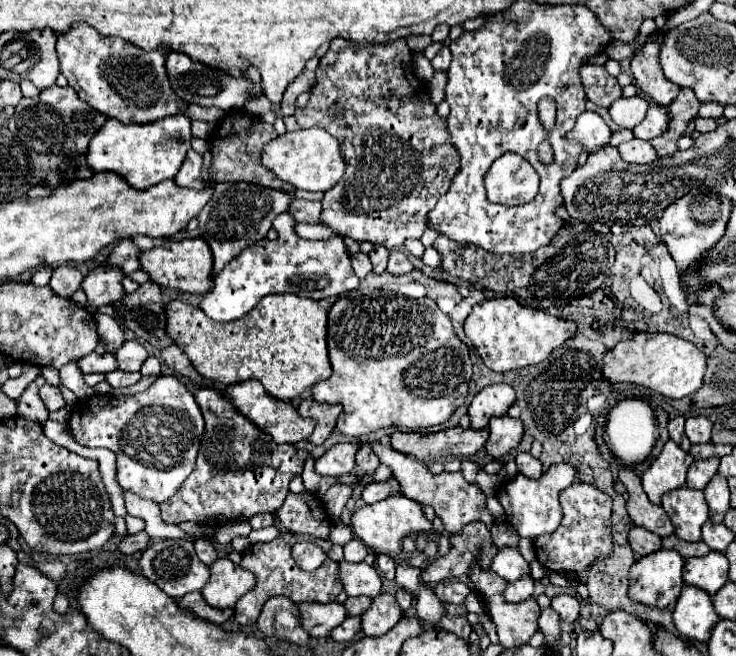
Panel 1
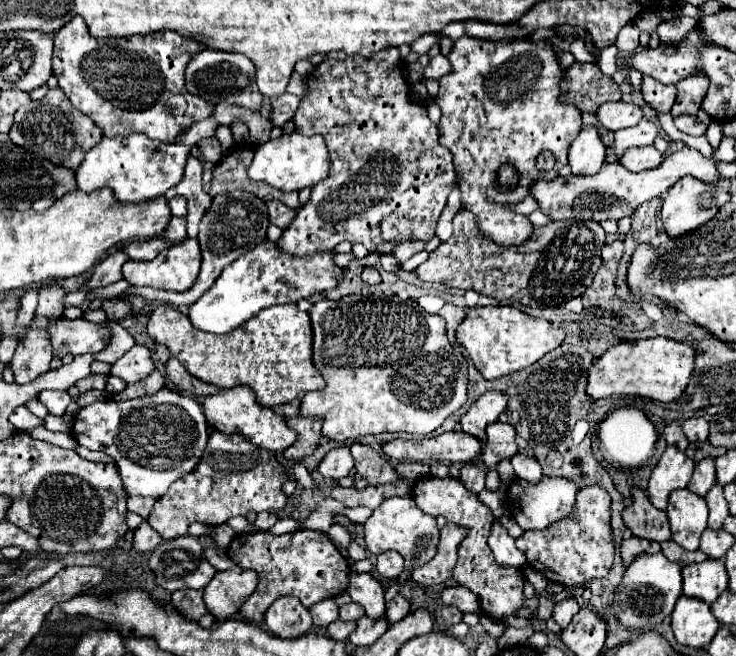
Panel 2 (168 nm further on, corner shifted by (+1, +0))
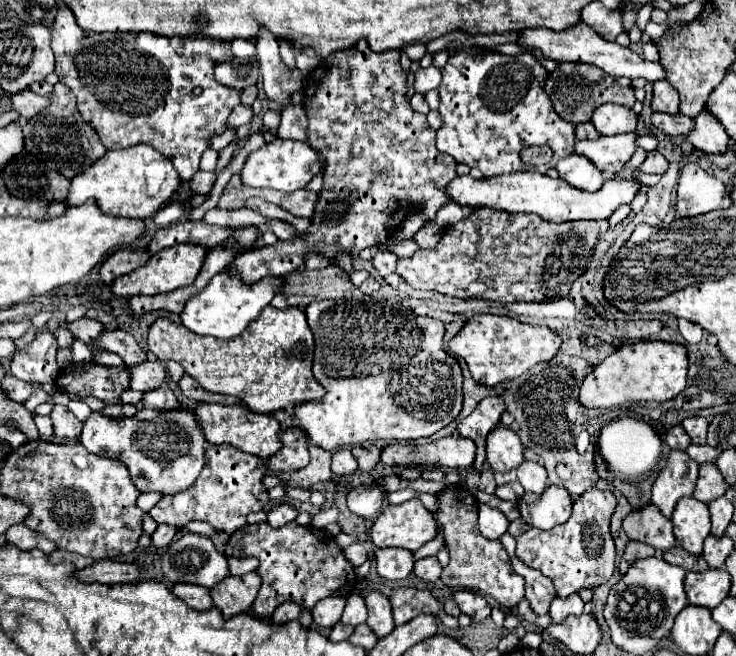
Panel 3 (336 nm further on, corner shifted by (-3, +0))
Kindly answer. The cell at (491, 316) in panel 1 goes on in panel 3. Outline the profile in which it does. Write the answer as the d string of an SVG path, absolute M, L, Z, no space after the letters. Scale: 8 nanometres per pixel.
M473 315L463 329L449 341L451 353L465 359L477 383L497 385L505 379L515 379L541 361L549 361L559 351L561 337L543 325L521 323L503 315Z

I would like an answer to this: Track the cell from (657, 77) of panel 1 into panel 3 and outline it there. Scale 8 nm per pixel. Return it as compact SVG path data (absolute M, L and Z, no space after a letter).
M667 81L653 83L653 111L677 115L679 113L679 95Z

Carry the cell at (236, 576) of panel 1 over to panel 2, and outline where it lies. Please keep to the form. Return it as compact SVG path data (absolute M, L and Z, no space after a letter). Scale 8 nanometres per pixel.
M233 567L229 571L217 571L211 583L205 587L205 605L215 615L215 619L223 621L239 613L241 605L249 599L249 595L257 587L257 573L251 569Z

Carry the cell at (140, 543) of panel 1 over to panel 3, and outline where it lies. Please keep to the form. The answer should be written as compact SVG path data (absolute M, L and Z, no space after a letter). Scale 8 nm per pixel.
M159 525L155 529L155 533L151 535L151 541L153 541L155 547L167 547L175 539L175 535L177 535L175 527L171 527L171 525Z

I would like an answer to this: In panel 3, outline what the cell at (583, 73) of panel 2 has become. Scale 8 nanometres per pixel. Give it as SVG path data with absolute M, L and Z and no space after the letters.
M559 63L559 67L549 73L549 79L545 83L545 91L549 93L549 99L553 101L557 113L571 123L585 123L591 119L591 113L603 105L603 103L619 103L623 107L633 107L633 87L621 87L615 77L605 75L599 67L587 65L587 63Z

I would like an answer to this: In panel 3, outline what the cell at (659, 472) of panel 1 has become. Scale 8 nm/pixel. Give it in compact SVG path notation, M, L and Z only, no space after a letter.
M671 451L665 467L653 483L651 501L661 509L663 515L671 517L677 501L685 495L693 495L699 465L689 459L685 451Z

